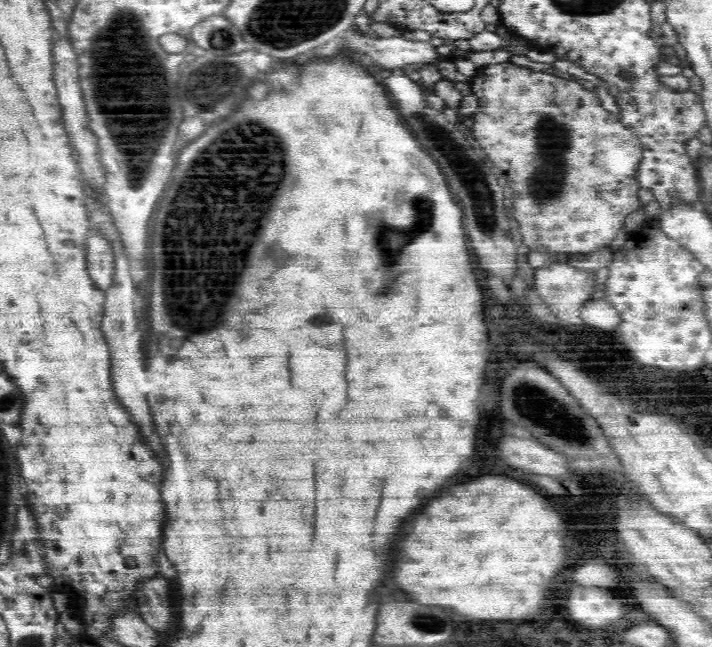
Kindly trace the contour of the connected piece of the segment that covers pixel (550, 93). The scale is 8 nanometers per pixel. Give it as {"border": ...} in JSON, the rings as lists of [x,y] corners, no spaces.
{"border":[[[511,62],[497,63],[477,70],[470,84],[471,92],[479,98],[478,114],[474,114],[474,128],[472,128],[474,136],[478,144],[486,150],[494,166],[498,166],[504,172],[504,178],[508,178],[508,190],[512,190],[512,198],[516,200],[514,218],[518,220],[524,244],[528,244],[536,252],[566,254],[578,252],[586,254],[608,247],[622,229],[624,218],[639,209],[638,190],[640,186],[632,182],[632,170],[636,168],[636,162],[640,162],[641,144],[637,134],[621,121],[619,115],[614,115],[602,107],[598,95],[590,85],[559,73],[536,71]]]}

